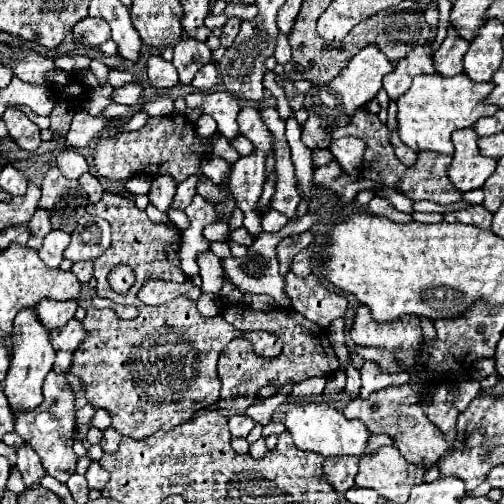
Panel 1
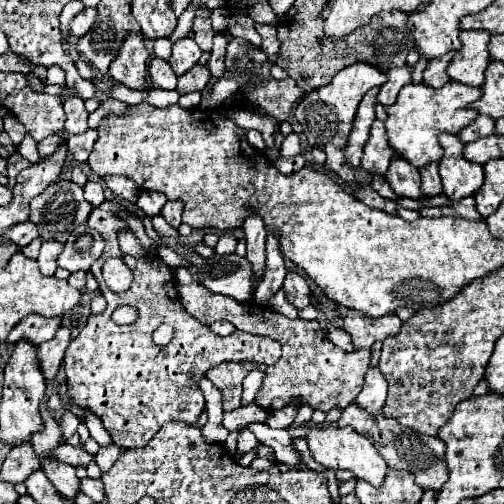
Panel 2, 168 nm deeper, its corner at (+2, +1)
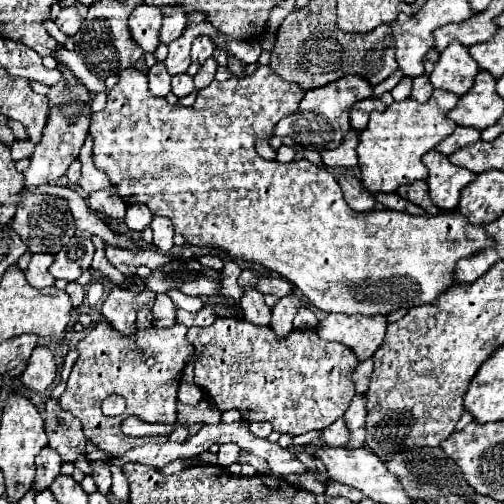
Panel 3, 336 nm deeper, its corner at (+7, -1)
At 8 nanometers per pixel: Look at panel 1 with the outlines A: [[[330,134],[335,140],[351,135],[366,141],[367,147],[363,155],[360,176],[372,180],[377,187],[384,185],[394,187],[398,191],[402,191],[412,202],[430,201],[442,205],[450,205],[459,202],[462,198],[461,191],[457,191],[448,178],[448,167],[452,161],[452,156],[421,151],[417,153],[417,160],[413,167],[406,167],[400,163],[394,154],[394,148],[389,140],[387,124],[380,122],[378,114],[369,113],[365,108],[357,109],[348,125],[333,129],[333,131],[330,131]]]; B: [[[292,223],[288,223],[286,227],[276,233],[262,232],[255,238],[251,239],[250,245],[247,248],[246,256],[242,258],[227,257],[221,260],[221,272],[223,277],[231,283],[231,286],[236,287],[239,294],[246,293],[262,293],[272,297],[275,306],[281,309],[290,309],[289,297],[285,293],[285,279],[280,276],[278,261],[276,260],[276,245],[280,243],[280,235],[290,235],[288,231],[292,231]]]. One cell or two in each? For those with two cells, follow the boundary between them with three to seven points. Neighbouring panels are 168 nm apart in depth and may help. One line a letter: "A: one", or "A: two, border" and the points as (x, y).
A: one
B: one

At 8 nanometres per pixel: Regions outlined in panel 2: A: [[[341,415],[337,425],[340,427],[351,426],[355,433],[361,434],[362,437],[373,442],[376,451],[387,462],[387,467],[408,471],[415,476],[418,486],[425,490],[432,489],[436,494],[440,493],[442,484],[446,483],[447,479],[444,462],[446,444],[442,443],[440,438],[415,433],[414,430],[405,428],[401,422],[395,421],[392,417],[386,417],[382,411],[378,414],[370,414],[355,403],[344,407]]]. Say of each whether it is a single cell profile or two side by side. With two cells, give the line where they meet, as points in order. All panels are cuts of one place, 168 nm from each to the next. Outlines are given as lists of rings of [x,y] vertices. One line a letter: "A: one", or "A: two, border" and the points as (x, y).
A: one

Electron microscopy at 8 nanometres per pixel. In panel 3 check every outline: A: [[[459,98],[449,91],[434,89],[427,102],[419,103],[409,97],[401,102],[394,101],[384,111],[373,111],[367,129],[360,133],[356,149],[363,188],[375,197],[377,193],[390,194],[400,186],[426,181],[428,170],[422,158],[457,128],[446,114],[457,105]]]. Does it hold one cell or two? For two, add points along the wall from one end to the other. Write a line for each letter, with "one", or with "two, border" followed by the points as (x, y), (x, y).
A: one

